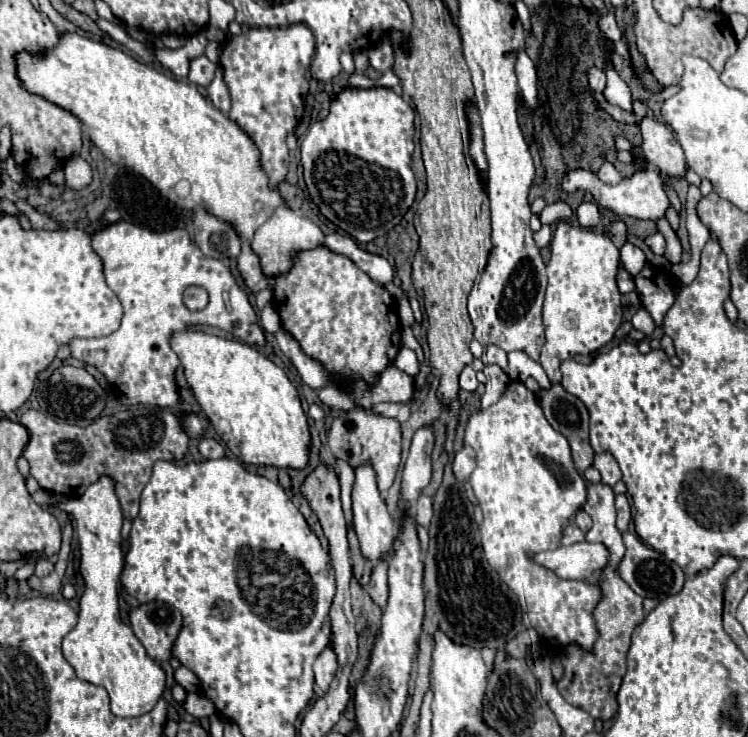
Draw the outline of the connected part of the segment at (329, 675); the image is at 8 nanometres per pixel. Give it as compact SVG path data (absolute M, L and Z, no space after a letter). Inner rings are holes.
M331 645L317 657L315 665L313 665L313 671L315 671L315 683L317 687L325 693L335 677L335 671L337 671L337 661L335 661L335 653L331 649Z

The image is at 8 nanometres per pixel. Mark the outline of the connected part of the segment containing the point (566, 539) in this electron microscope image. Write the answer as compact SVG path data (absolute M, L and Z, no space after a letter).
M571 523L571 525L567 525L567 529L563 531L561 543L563 543L563 545L571 545L571 543L577 543L577 541L583 541L583 539L585 539L583 531L581 531L575 523Z

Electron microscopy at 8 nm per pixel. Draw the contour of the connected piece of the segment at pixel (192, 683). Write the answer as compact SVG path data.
M187 667L175 669L175 681L185 689L185 691L195 691L197 689L197 679Z

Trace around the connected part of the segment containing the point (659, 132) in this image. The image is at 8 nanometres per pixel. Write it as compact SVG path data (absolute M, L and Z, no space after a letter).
M647 113L639 127L643 135L641 149L645 159L669 177L685 177L685 155L673 135L673 129L669 129L663 121L657 121L653 113Z

